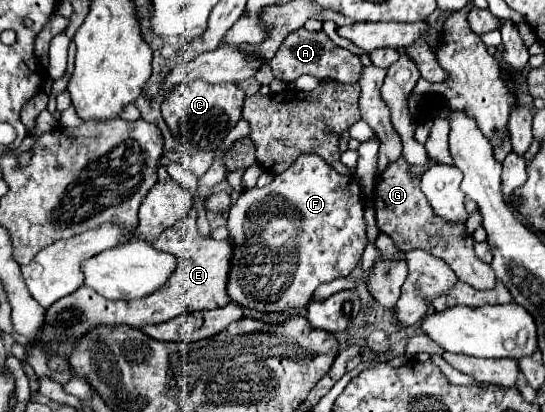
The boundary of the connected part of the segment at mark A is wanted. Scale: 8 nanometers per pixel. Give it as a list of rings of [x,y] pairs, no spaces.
[[[300,28],[298,32],[292,32],[282,46],[278,48],[276,56],[270,60],[270,68],[278,80],[290,82],[296,80],[302,74],[310,74],[318,80],[336,80],[336,82],[358,82],[362,64],[360,58],[344,48],[338,48],[332,44],[332,40],[320,30],[320,32],[310,32],[306,28]]]

